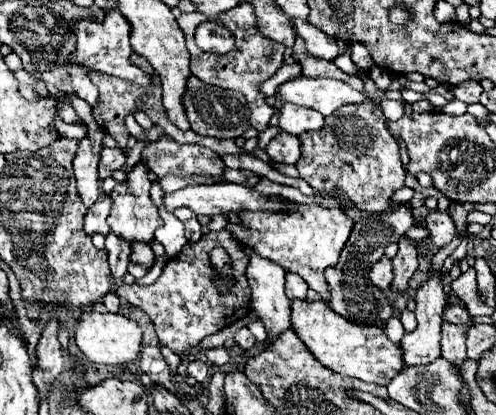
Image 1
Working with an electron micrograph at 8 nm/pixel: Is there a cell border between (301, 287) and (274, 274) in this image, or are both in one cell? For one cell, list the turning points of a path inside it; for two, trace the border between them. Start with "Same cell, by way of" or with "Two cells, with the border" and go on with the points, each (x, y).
Two cells, with the border (286, 273), (285, 294), (287, 294), (288, 299), (291, 300)

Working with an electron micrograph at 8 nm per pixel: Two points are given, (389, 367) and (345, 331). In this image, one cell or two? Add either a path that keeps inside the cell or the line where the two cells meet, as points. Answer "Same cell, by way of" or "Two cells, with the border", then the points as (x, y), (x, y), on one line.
Same cell, by way of (355, 363)

